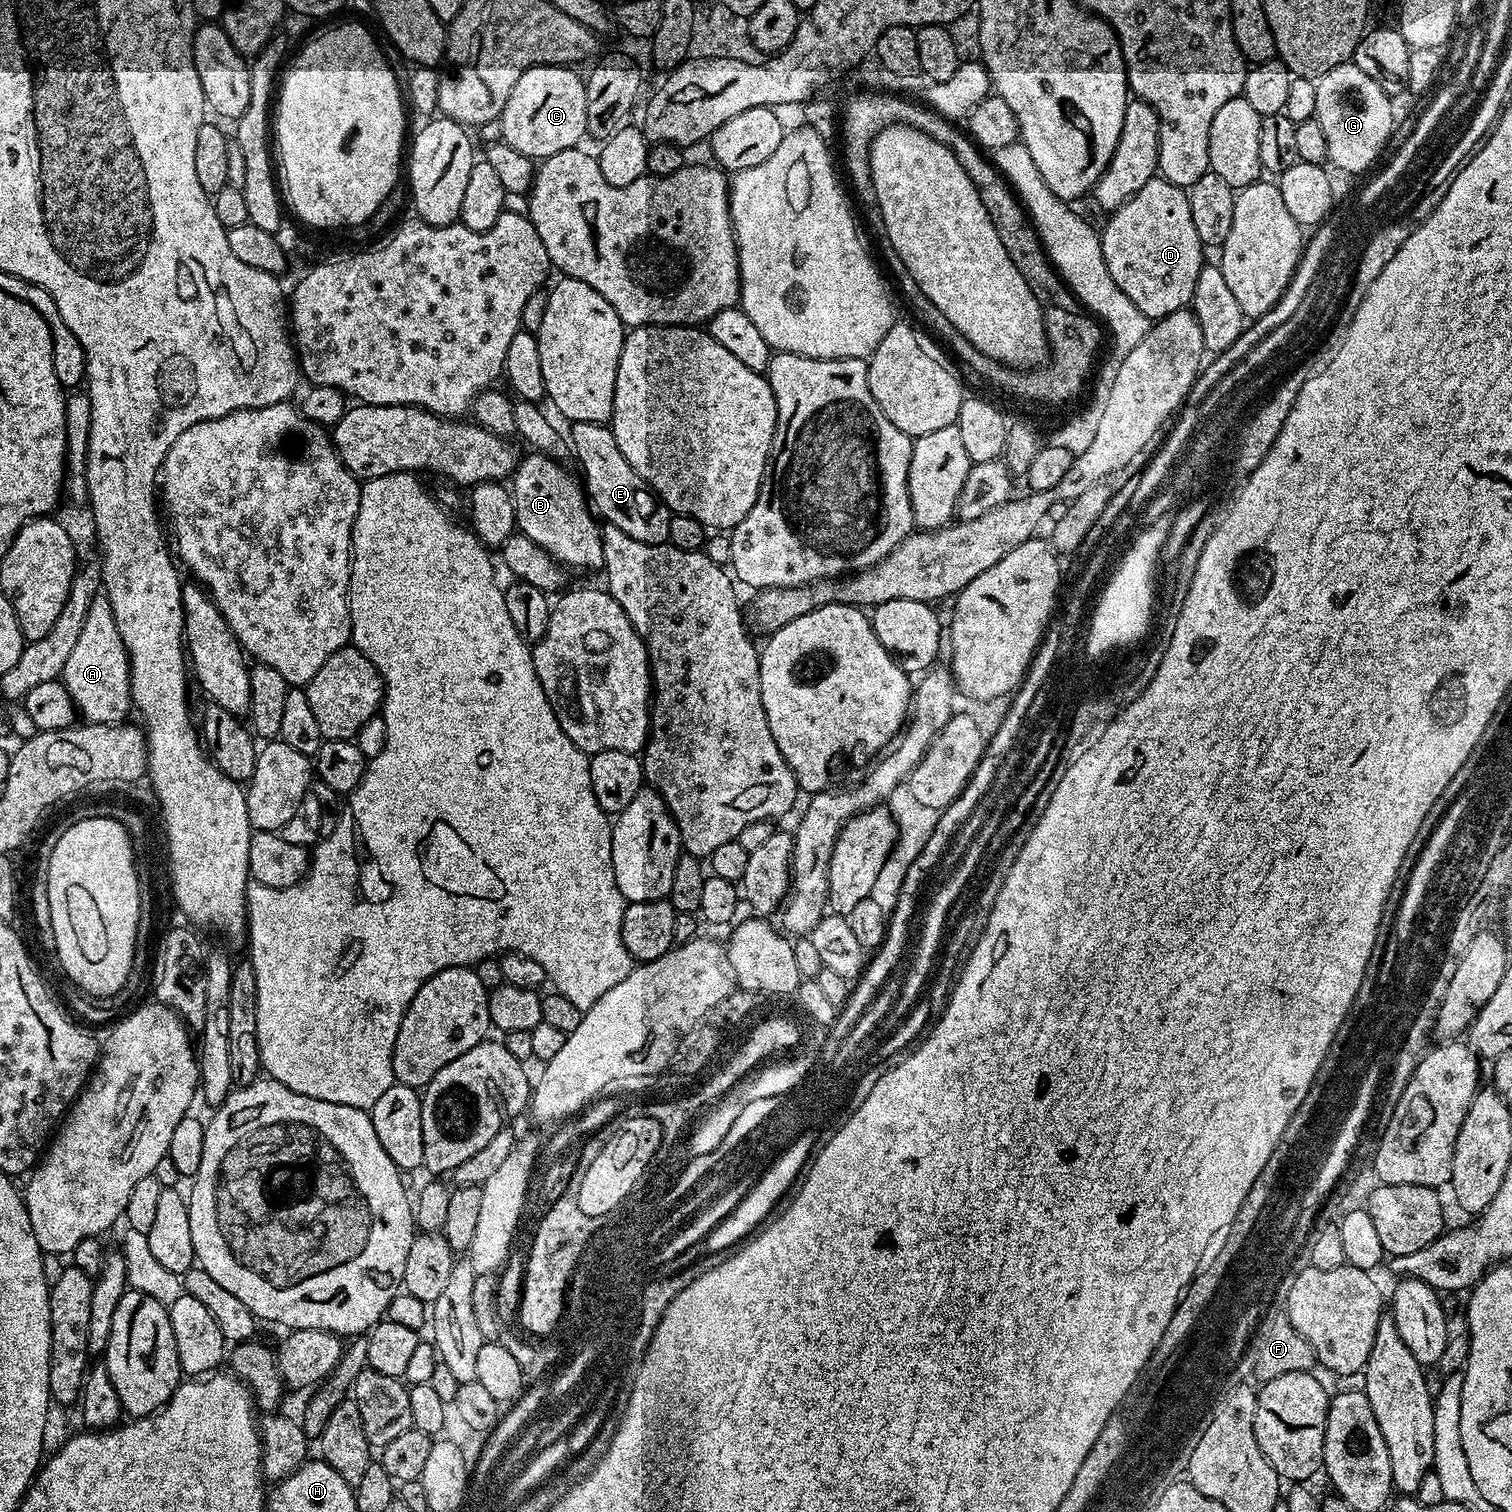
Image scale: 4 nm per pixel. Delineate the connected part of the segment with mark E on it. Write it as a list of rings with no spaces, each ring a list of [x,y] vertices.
[[[575,422],[571,428],[570,452],[574,460],[576,456],[581,470],[584,471],[582,487],[591,507],[598,513],[599,519],[608,520],[604,522],[630,534],[630,538],[638,542],[665,543],[670,534],[673,513],[648,487],[646,481],[634,470],[634,466],[626,462],[622,450],[618,450],[618,442],[614,438],[611,427],[608,424],[594,422]]]

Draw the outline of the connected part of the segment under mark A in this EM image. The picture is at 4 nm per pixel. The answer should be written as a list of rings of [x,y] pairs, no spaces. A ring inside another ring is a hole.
[[[102,592],[95,594],[91,600],[80,635],[60,678],[71,694],[77,711],[89,723],[118,724],[129,717],[132,692],[129,690],[128,651],[118,634],[108,597]]]

